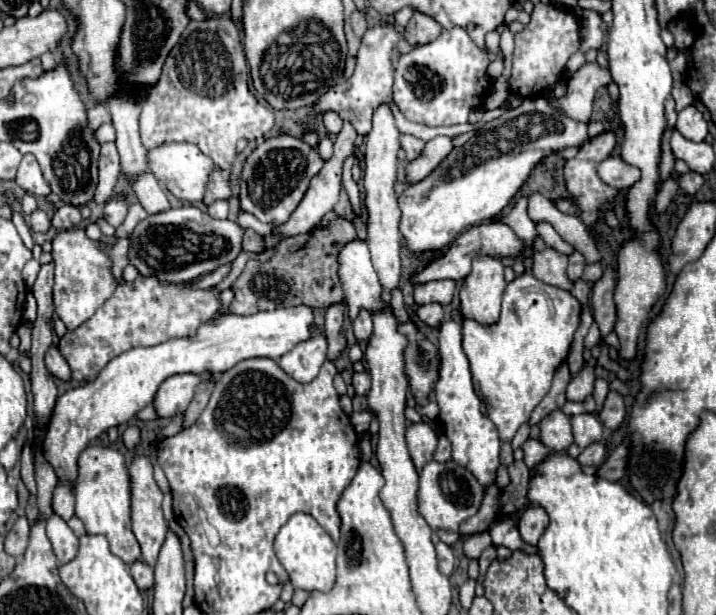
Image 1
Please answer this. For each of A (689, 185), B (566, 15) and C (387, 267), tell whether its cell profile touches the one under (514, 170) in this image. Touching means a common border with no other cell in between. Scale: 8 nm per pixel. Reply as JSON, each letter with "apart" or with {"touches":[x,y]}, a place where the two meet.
{"A":"apart","B":{"touches":[534,95]},"C":{"touches":[400,214]}}

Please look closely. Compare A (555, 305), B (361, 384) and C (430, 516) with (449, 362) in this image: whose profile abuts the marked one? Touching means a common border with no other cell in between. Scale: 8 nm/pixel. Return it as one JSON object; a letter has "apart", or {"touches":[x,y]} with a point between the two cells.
{"A":{"touches":[468,361]},"B":"apart","C":{"touches":[469,471]}}

